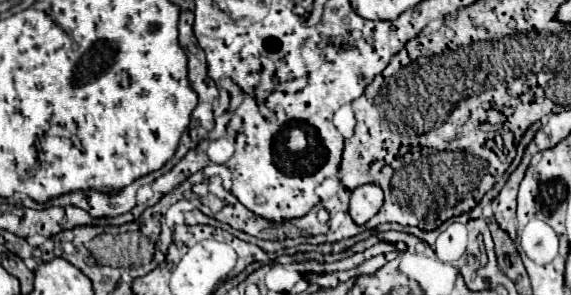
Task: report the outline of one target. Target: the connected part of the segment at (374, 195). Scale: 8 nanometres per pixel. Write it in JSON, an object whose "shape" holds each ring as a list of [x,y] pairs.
{"shape":[[[374,184],[358,186],[350,196],[348,214],[358,226],[362,226],[382,208],[382,202],[384,202],[384,194],[378,186],[374,186]]]}

